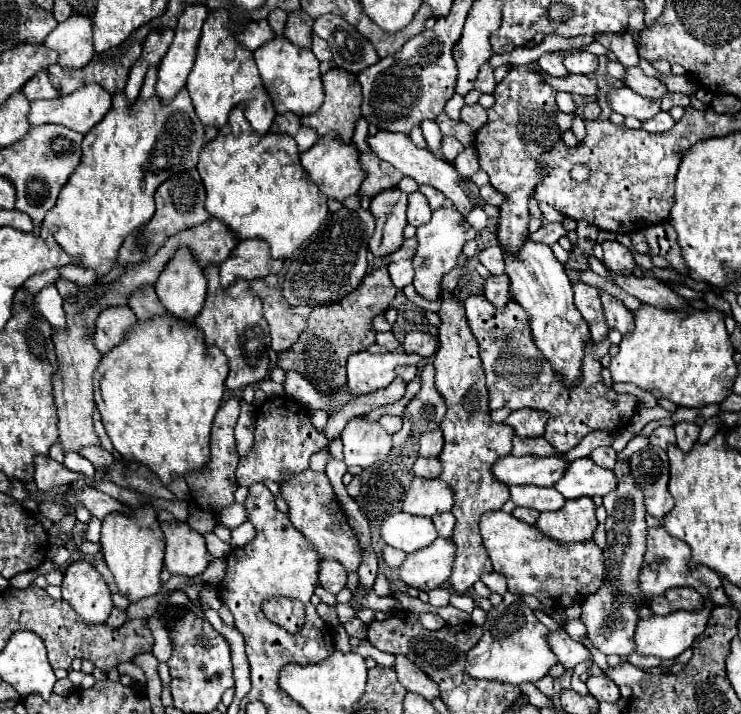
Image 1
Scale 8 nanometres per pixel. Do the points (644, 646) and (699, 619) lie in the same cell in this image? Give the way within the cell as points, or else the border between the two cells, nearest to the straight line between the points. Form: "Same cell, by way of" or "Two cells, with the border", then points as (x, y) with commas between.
Same cell, by way of (676, 629)

